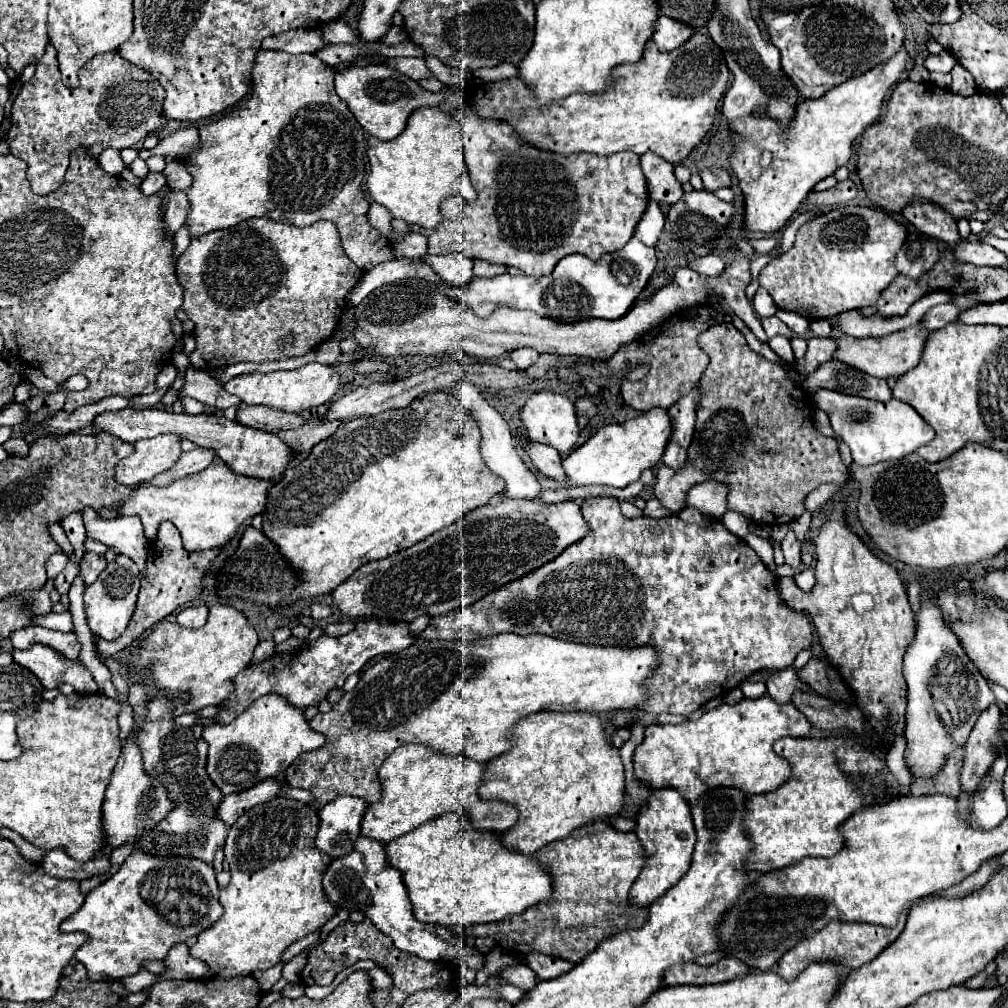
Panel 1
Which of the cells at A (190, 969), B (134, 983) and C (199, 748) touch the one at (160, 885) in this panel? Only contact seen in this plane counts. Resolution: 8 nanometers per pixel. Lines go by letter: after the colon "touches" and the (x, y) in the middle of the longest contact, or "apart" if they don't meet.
A: touches (171, 948)
B: touches (133, 974)
C: touches (173, 856)

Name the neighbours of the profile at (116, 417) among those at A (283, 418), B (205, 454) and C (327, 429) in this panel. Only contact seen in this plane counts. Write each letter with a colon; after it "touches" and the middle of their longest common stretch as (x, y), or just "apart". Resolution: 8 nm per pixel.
A: touches (255, 427)
B: touches (209, 447)
C: touches (285, 445)

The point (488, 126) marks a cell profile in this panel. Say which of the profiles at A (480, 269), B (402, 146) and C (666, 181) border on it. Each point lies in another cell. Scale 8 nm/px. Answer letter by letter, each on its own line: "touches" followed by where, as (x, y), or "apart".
A: touches (490, 262)
B: touches (465, 157)
C: touches (644, 176)

